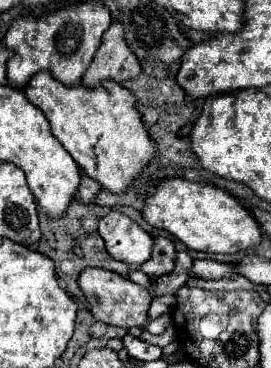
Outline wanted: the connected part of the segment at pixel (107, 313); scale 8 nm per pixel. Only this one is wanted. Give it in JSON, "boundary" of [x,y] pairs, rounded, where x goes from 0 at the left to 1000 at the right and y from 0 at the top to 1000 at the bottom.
{"boundary":[[[321,726],[299,736],[292,780],[306,785],[321,823],[336,834],[336,856],[358,872],[380,872],[395,883],[432,883],[454,894],[542,883],[542,845],[550,845],[550,823],[557,823],[557,791],[550,785],[498,774],[469,753],[446,753],[432,742],[358,731],[358,726]]]}

